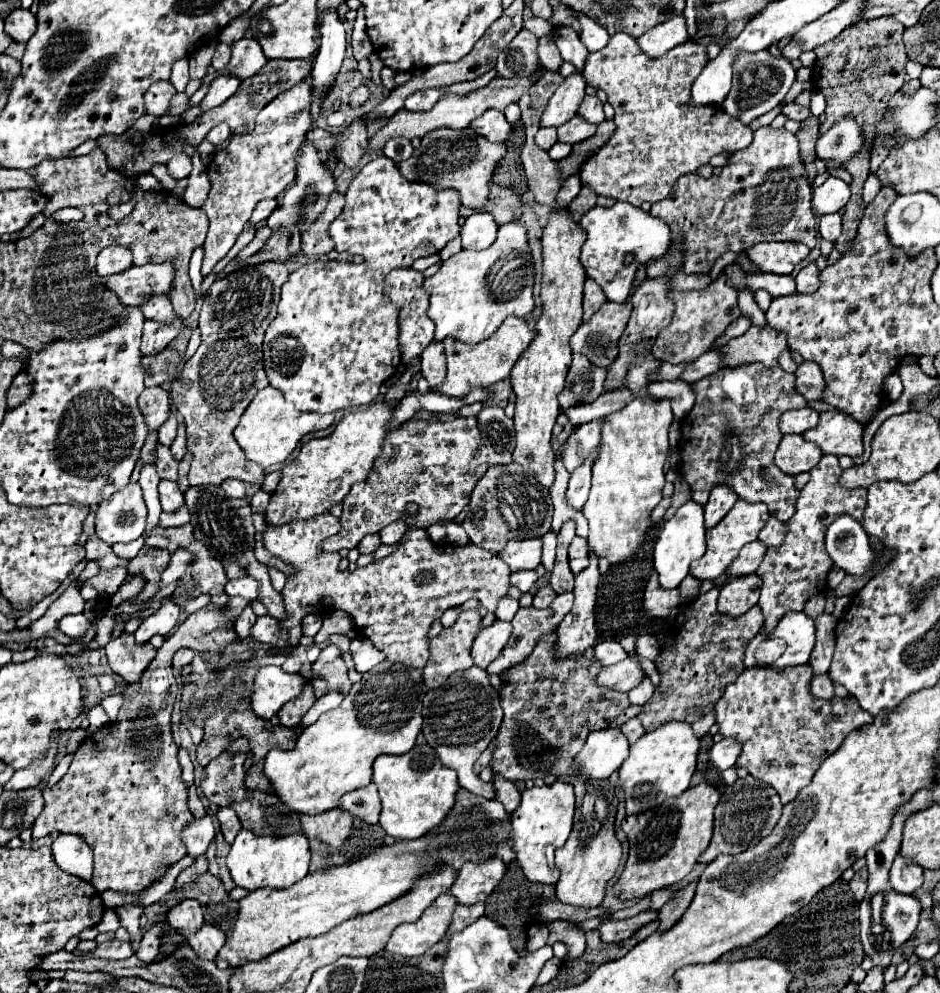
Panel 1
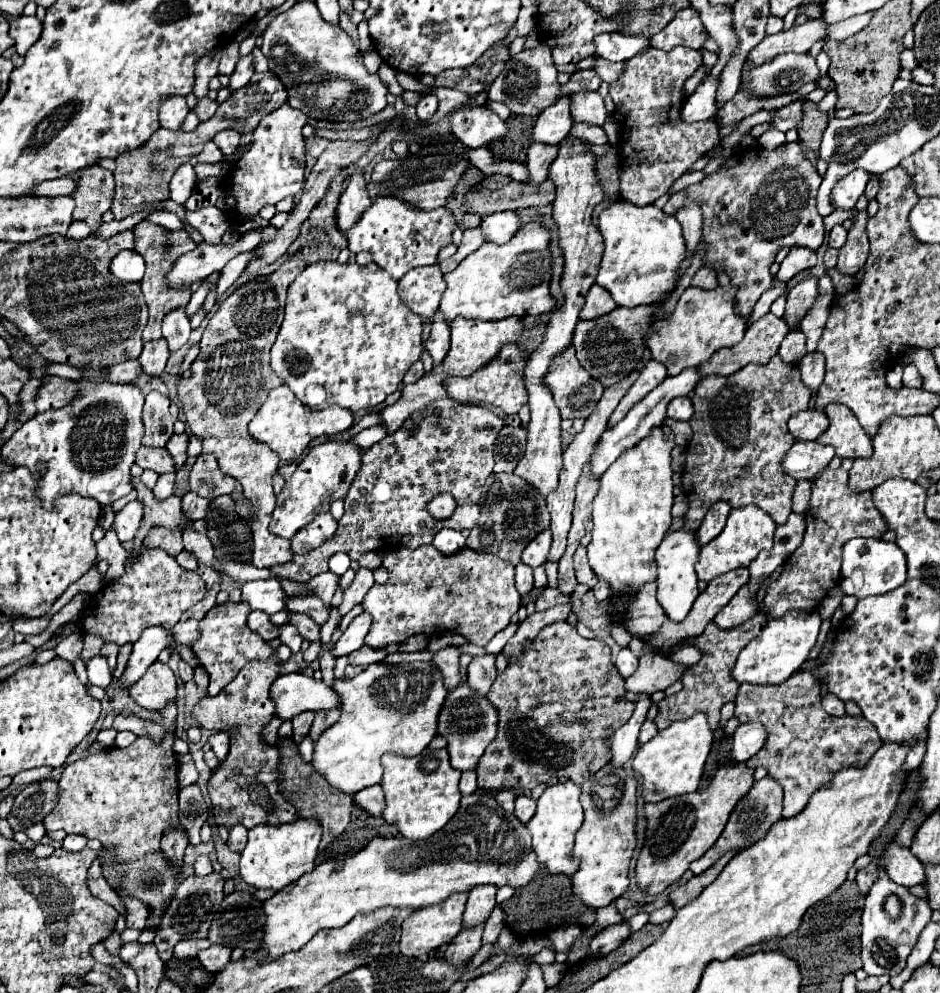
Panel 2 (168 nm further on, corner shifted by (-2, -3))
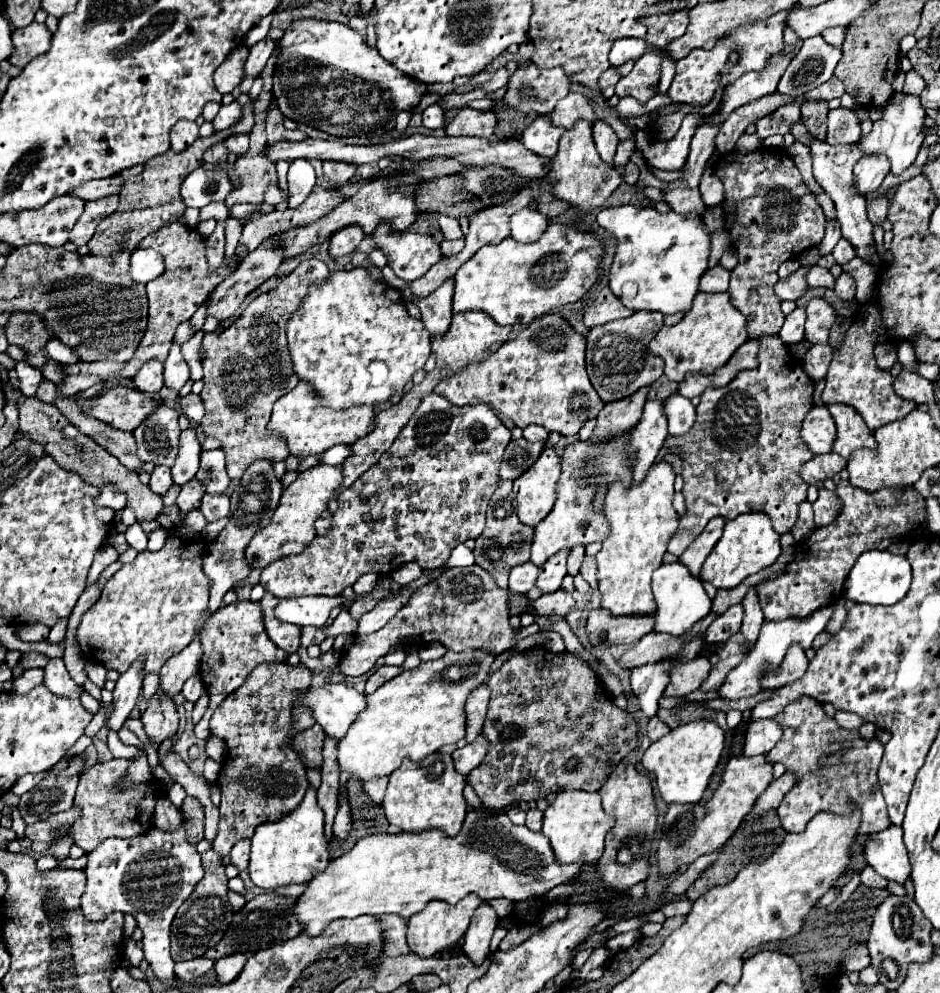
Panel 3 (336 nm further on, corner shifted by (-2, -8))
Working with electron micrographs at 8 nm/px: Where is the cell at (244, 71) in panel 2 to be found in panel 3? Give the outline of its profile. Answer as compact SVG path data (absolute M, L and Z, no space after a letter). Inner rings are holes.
M265 37L265 39L257 41L257 43L251 47L251 51L249 51L249 59L247 59L247 63L245 63L245 73L247 73L247 75L259 75L259 73L263 71L265 63L267 63L267 59L271 57L273 49L275 49L275 41L273 41L273 39Z

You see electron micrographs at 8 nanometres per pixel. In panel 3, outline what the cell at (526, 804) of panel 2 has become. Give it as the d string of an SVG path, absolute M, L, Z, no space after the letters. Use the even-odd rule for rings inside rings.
M529 809L527 811L527 823L525 823L531 831L541 831L543 825L543 813L539 809Z

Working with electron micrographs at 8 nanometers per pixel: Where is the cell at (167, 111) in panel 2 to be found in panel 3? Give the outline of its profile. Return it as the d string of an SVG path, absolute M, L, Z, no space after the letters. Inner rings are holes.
M177 121L171 129L171 149L175 153L185 151L199 137L199 127L195 121Z

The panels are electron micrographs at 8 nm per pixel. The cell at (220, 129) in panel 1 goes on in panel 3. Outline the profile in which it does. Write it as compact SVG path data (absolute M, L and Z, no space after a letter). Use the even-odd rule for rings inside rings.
M233 133L227 141L225 141L227 149L231 153L235 153L237 157L239 155L245 155L249 151L249 135L241 135L241 133Z

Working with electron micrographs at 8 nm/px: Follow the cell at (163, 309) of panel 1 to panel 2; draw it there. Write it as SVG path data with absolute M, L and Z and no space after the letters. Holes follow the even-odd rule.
M173 308L171 312L165 314L163 318L163 338L169 344L169 350L175 352L179 350L191 334L191 326L189 326L189 318L185 314L185 308Z

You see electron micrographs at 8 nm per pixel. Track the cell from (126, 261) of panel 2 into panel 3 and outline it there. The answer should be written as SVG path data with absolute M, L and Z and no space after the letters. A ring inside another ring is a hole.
M137 249L131 255L131 277L137 283L149 283L153 279L157 279L159 275L163 275L165 271L165 261L163 255L159 255L153 249Z

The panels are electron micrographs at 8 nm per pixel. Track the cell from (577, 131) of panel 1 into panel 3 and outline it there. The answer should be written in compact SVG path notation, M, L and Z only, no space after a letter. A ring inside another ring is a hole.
M595 121L595 125L593 125L593 139L595 139L595 145L597 145L597 151L599 151L601 159L607 165L613 165L613 157L615 157L619 139L617 139L615 131L611 129L611 125L607 125L605 121Z

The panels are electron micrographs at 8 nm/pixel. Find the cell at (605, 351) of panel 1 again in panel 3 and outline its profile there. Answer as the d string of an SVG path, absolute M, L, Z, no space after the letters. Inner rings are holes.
M635 311L627 319L611 321L601 327L593 327L587 335L587 373L591 385L605 403L625 399L643 385L655 383L663 375L663 359L649 351L651 339L663 327L663 313Z

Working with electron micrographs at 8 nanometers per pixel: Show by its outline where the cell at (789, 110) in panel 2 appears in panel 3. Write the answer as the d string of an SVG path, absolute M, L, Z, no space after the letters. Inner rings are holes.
M797 97L795 101L777 107L775 113L759 119L759 121L755 123L757 135L759 135L761 139L765 139L765 137L775 135L775 133L779 133L779 135L789 133L791 125L793 125L795 121L799 121L799 117L801 117L801 111L799 111L799 109L801 109L801 103L803 103L803 97Z

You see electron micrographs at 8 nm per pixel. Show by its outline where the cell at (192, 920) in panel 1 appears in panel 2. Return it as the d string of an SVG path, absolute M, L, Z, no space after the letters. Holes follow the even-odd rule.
M205 936L203 940L181 940L181 942L177 942L173 954L175 954L175 958L185 960L185 958L193 958L193 956L197 956L199 950L209 948L209 946L211 946L211 942L209 942L207 936Z

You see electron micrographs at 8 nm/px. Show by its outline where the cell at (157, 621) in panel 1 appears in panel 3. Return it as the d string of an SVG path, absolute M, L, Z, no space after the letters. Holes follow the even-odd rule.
M135 661L135 665L131 665L129 671L125 671L119 679L117 679L117 687L113 691L113 711L107 717L107 729L119 731L123 727L123 723L129 719L131 711L135 709L139 695L141 695L141 683L143 683L143 673L139 667L139 661Z

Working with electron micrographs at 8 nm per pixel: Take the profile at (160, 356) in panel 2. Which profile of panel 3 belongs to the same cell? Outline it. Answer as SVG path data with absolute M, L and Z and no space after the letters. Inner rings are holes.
M149 361L141 367L141 371L133 377L133 385L143 393L157 393L163 387L163 363Z

